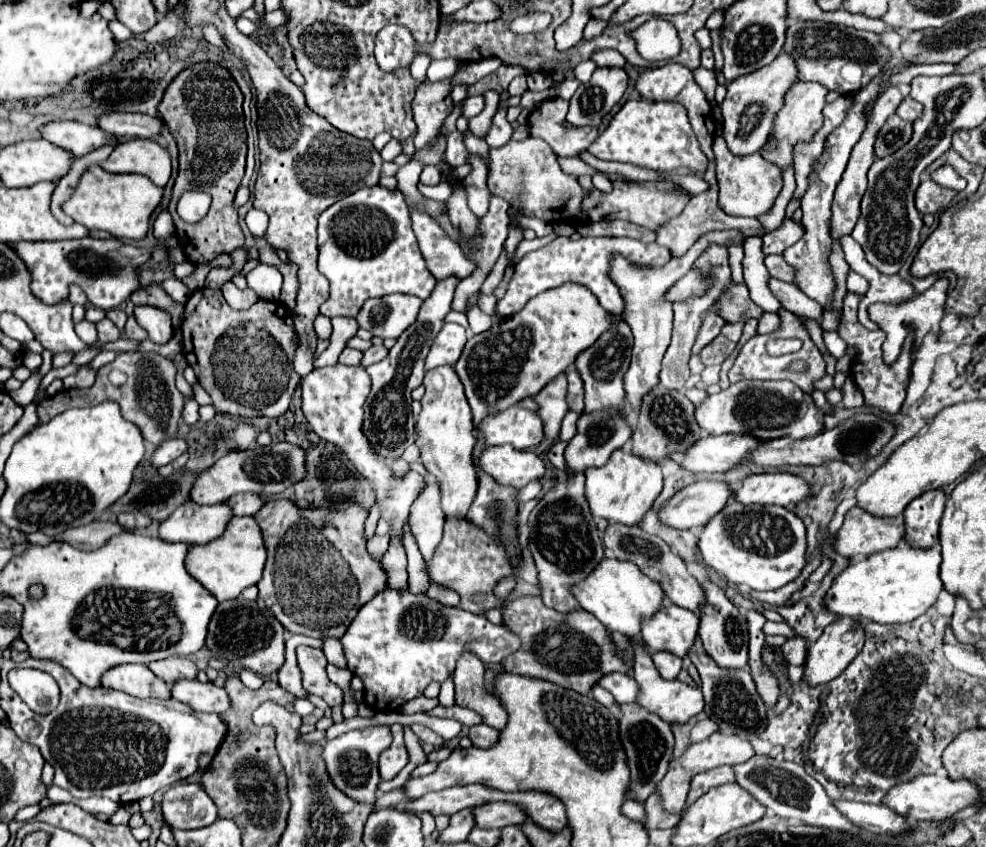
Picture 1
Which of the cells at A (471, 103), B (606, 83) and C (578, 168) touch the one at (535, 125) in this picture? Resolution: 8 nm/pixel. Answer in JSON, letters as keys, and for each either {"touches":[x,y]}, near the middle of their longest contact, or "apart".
{"A":"apart","B":{"touches":[567,110]},"C":{"touches":[568,155]}}

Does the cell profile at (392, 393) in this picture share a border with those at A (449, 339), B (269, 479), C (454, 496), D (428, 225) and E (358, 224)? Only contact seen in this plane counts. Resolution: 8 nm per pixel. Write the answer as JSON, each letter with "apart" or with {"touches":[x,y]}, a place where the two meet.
{"A":{"touches":[431,346]},"B":"apart","C":{"touches":[415,430]},"D":{"touches":[450,274]},"E":{"touches":[431,291]}}

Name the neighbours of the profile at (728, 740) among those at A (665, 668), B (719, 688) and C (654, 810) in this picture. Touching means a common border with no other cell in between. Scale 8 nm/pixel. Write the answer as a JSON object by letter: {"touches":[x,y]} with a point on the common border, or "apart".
{"A":"apart","B":{"touches":[734,734]},"C":{"touches":[663,806]}}

